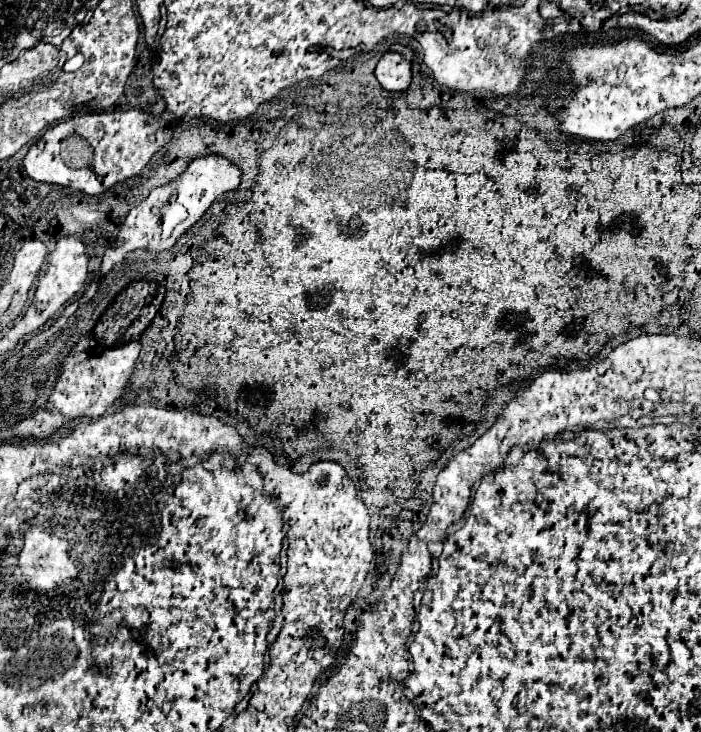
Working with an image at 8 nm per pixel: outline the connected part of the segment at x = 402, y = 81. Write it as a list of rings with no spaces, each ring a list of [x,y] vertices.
[[[394,45],[376,65],[376,79],[388,91],[404,93],[412,83],[412,59],[414,49],[404,45]]]

